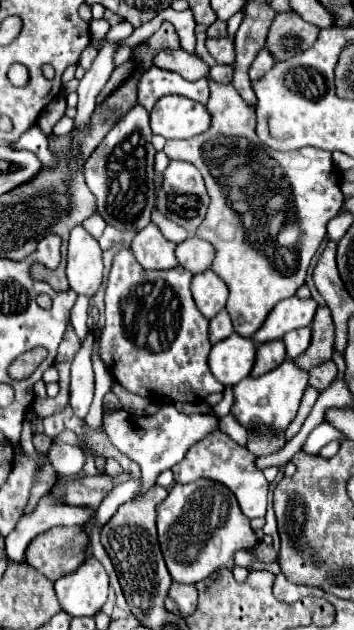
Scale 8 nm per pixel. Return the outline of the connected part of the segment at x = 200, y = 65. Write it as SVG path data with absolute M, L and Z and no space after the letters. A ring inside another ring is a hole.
M178 48L178 50L160 50L154 56L152 62L158 68L170 70L170 72L178 72L180 76L184 76L190 82L208 76L208 64L204 64L198 56L188 54L182 48Z

